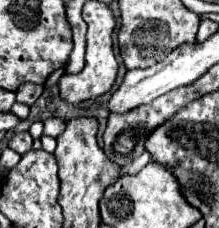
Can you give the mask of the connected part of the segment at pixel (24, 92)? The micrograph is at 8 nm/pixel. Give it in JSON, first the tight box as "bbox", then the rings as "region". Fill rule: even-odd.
{"bbox":[16,82,44,106],"region":[[[28,82],[28,84],[22,84],[22,86],[16,90],[16,100],[32,106],[42,92],[44,92],[44,86],[42,86],[42,84],[30,84],[30,82]]]}

